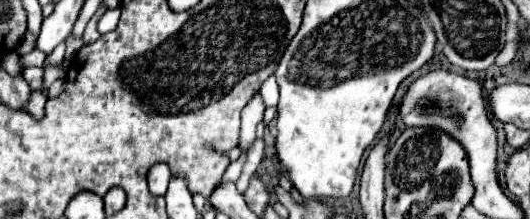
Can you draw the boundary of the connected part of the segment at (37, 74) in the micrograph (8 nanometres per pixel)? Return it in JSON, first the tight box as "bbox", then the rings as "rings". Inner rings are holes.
{"bbox":[23,68,43,90],"rings":[[[25,68],[23,70],[23,78],[29,82],[31,90],[43,90],[43,68]]]}

